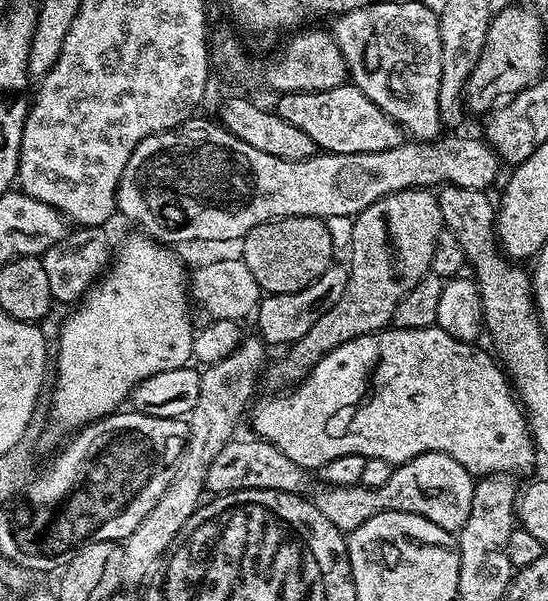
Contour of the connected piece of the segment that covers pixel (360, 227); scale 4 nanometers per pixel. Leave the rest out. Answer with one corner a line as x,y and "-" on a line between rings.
404,189
387,195
352,218
353,250
347,268
349,282
343,299
315,322
315,327
284,350
277,362
270,364
267,377
273,380
274,390
296,387
308,373
335,347
363,335
379,333
392,322
395,307
430,272
431,255
443,232
437,193
429,189

